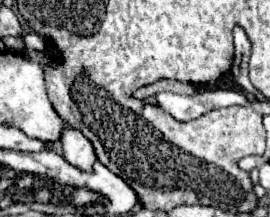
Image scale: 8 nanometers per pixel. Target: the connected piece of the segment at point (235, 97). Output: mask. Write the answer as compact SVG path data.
M196 90L192 96L180 96L174 92L160 92L156 96L156 104L164 108L174 120L188 122L194 118L200 118L202 114L226 106L244 106L248 104L248 98L242 92L234 90Z

